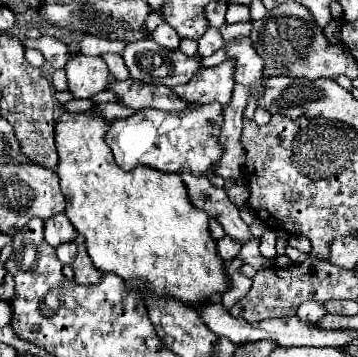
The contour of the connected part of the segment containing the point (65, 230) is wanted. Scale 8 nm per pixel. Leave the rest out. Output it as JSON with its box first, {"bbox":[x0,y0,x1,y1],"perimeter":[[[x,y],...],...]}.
{"bbox":[45,214,77,248],"perimeter":[[[57,214],[49,220],[45,220],[45,240],[57,248],[65,242],[73,242],[77,240],[77,230],[73,228],[73,224],[69,222],[69,218],[63,214]]]}

